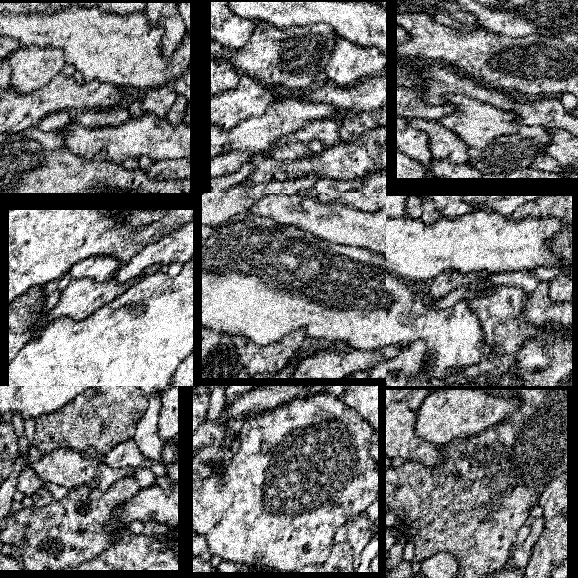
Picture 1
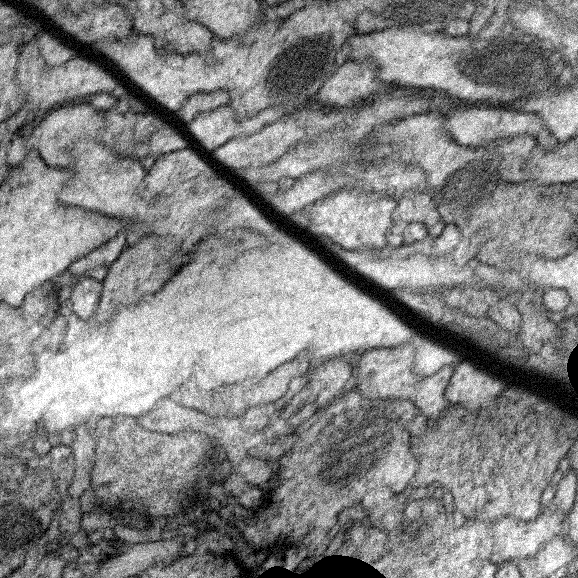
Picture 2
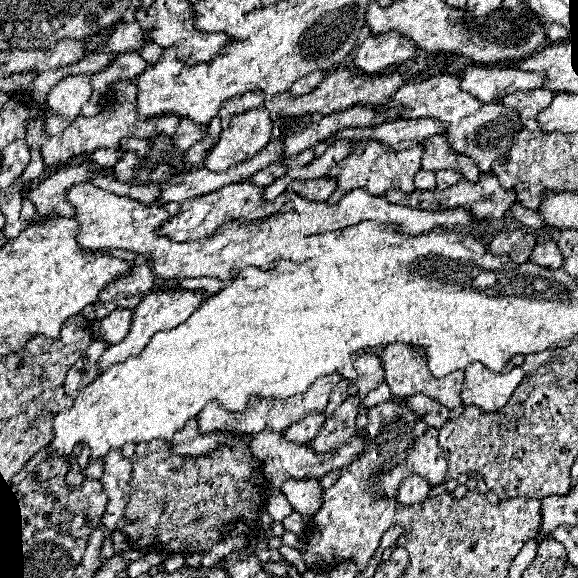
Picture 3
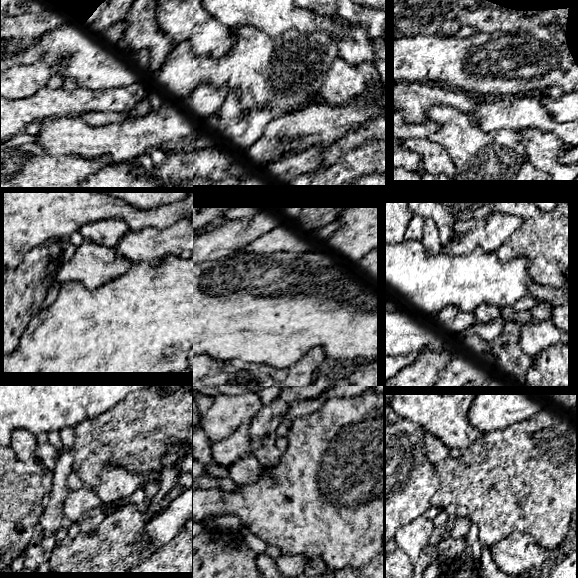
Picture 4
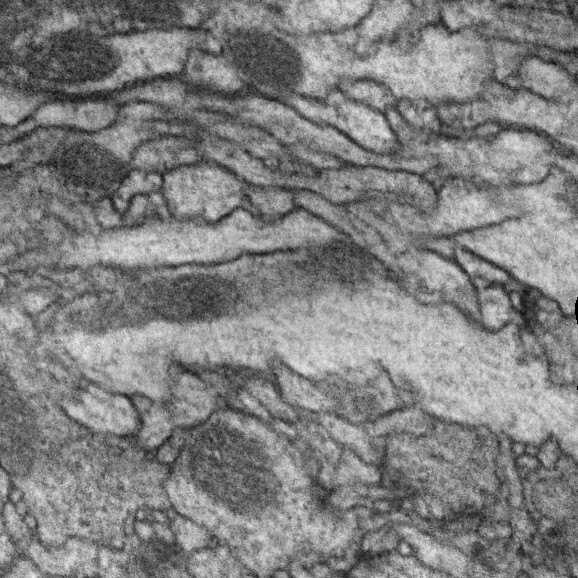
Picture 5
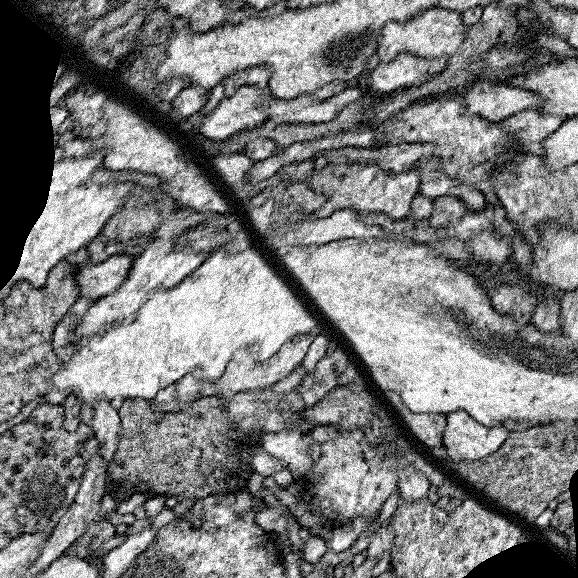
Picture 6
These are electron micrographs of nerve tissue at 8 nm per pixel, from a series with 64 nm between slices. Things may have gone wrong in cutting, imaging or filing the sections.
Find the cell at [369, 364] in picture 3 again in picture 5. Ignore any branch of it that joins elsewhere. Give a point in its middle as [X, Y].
[281, 411]

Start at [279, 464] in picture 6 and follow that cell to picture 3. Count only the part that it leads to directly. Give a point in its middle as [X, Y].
[277, 505]

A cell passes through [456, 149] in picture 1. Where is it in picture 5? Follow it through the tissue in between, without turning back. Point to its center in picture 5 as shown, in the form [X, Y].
[155, 156]

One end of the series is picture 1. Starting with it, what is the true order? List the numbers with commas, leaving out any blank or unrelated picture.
1, 4, 5, 2, 3, 6

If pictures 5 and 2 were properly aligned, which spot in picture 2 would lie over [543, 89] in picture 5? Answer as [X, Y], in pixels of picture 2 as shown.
[56, 57]

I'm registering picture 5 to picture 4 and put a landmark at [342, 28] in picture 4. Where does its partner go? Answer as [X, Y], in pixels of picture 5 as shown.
[223, 19]

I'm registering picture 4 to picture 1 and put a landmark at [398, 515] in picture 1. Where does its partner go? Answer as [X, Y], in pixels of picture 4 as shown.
[456, 504]

